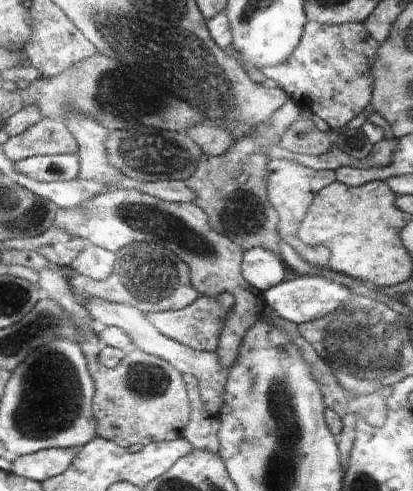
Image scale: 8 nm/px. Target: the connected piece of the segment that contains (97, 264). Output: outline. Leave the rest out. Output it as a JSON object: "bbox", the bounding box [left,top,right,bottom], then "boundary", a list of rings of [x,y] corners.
{"bbox":[69,242,114,281],"boundary":[[[86,242],[76,258],[70,262],[69,268],[76,274],[85,275],[94,281],[102,281],[114,268],[114,254]]]}

